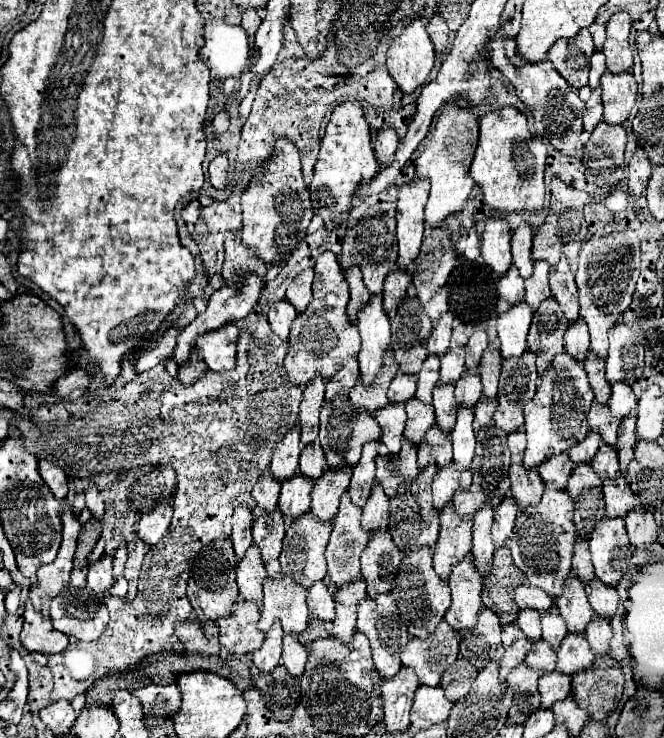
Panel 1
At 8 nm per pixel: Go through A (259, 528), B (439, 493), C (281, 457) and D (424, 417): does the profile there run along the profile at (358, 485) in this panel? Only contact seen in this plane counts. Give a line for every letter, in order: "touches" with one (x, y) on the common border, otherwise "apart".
A: apart
B: apart
C: apart
D: apart

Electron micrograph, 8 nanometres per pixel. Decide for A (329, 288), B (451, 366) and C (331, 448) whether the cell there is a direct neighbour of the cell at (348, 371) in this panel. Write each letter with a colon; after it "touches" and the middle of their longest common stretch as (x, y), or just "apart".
A: touches (341, 367)
B: apart
C: touches (336, 397)

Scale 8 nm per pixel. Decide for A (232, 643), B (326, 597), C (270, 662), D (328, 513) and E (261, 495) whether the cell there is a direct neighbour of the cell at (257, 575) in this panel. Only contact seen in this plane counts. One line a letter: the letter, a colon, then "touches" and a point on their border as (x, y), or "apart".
A: touches (249, 602)
B: apart
C: apart
D: apart
E: apart

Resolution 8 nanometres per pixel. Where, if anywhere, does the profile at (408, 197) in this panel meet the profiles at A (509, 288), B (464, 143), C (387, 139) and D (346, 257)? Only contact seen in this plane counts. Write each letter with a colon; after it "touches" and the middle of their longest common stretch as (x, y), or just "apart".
A: apart
B: touches (426, 200)
C: apart
D: touches (396, 242)

